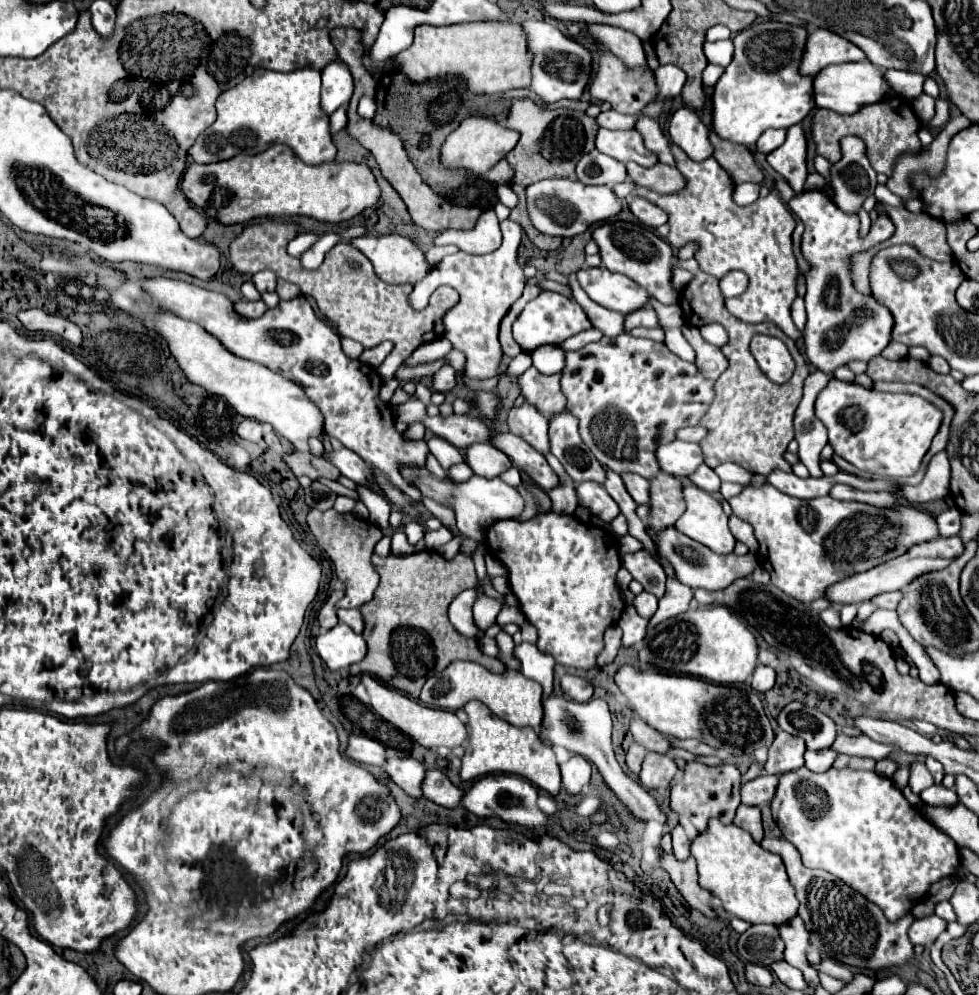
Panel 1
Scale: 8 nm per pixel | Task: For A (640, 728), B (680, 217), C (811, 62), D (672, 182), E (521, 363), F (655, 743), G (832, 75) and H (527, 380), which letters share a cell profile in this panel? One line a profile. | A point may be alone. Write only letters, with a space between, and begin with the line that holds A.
A F
B
C
D
E
G
H

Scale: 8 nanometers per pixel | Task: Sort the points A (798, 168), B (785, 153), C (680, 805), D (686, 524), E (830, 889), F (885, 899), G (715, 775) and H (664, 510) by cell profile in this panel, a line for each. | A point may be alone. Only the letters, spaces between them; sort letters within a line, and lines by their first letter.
A B
C G
D
E
F
H

